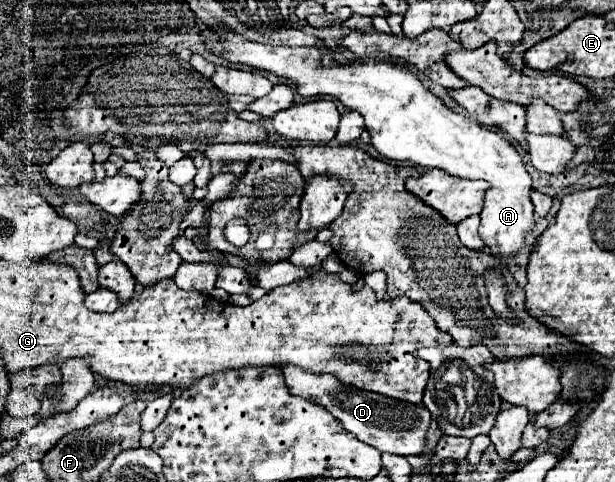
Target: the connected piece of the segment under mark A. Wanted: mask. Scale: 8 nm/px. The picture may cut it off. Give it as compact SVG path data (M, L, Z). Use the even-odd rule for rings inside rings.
M236 34L208 38L208 48L230 62L242 62L258 70L268 70L288 78L296 84L298 94L304 98L318 94L338 98L346 108L364 116L374 148L390 160L410 162L412 166L426 170L440 168L459 178L488 180L490 188L484 194L484 210L480 214L482 224L478 234L490 250L496 248L494 256L504 264L514 260L516 252L524 248L526 234L536 228L534 206L530 202L532 178L526 172L516 148L498 132L448 110L422 86L418 76L414 76L410 70L376 60L324 68L320 64L320 52L314 46L266 46Z

